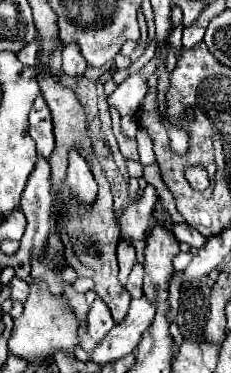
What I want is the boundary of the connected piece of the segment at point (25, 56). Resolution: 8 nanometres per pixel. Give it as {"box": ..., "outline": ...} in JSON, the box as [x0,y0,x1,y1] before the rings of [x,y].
{"box":[16,40,38,66],"outline":[[[36,40],[30,42],[30,44],[24,46],[16,56],[18,56],[18,60],[20,60],[22,64],[34,66],[34,64],[36,64],[36,56],[38,56],[38,42],[36,42]]]}

